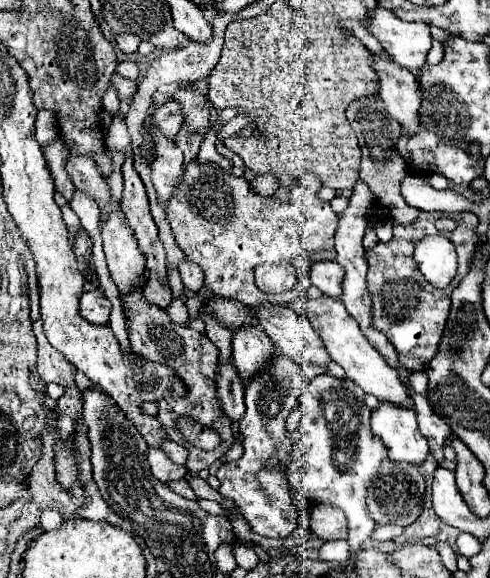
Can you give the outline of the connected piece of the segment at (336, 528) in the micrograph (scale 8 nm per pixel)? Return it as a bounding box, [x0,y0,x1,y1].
[310,506,346,540]

